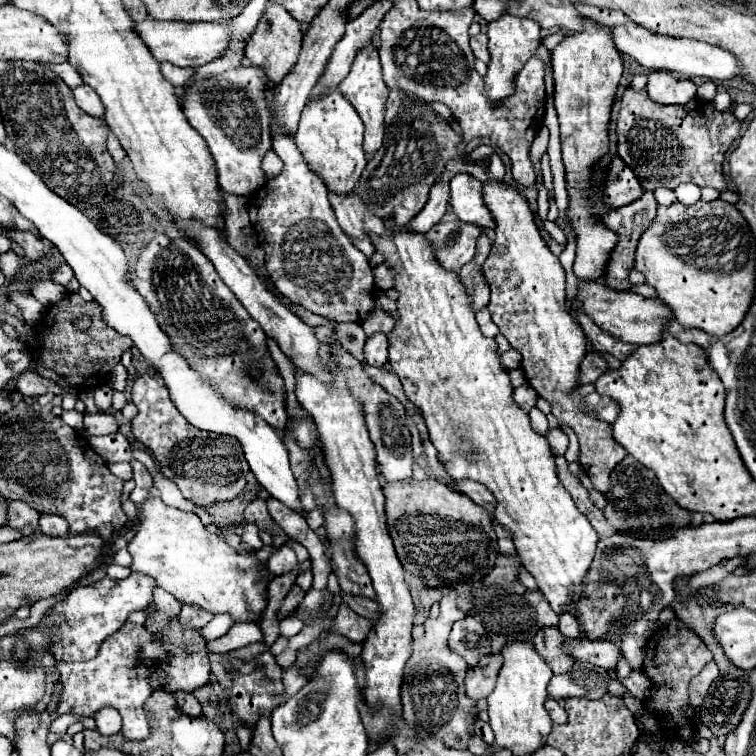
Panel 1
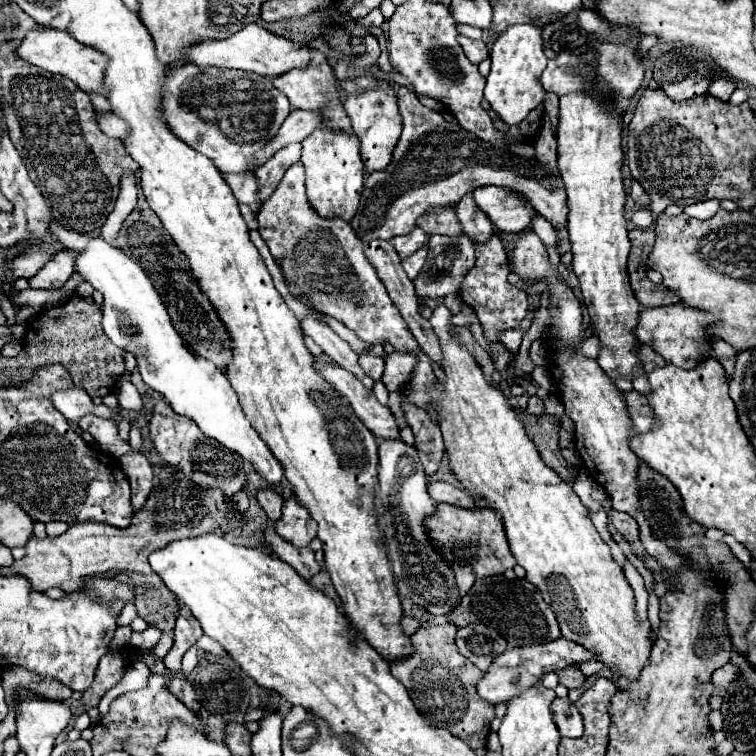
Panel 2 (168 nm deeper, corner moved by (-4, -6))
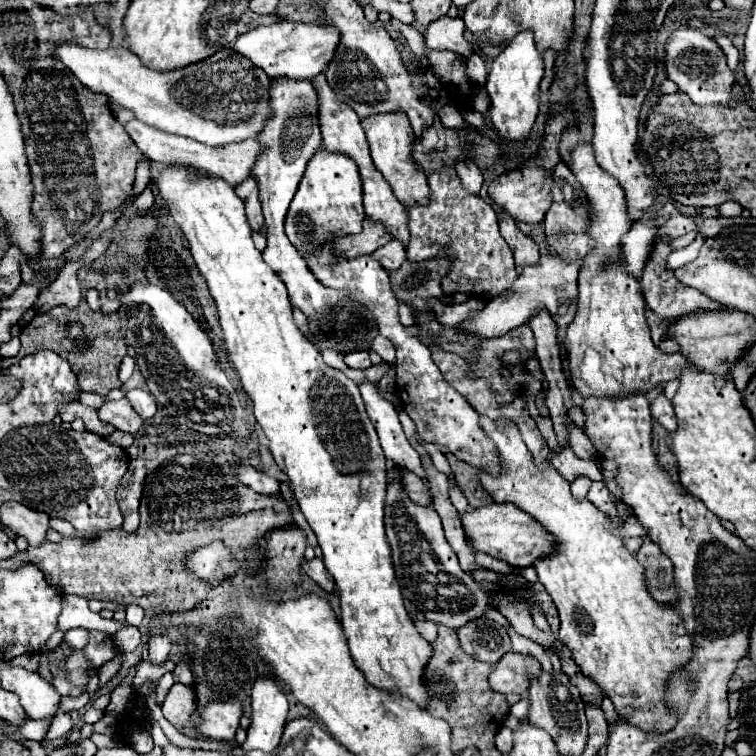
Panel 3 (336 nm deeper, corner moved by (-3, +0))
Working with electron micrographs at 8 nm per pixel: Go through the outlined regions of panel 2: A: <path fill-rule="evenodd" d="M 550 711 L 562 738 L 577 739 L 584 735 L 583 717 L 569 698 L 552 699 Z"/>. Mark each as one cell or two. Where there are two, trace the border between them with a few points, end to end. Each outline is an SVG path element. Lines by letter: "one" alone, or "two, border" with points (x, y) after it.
A: one

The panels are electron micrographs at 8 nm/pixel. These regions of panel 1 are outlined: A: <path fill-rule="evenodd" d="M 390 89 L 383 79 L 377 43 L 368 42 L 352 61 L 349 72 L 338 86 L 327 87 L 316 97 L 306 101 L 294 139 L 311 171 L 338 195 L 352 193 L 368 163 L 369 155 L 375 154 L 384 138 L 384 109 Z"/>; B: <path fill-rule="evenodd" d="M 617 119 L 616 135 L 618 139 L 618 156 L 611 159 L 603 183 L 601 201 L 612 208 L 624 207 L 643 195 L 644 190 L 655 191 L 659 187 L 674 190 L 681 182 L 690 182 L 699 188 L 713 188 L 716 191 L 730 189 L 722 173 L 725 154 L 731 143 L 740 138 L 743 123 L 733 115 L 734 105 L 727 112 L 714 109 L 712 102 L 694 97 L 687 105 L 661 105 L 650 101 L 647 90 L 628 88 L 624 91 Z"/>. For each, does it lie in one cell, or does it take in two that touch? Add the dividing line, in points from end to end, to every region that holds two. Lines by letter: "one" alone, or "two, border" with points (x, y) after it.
A: two, border (338, 85), (338, 90), (362, 120), (362, 148), (368, 155)
B: two, border (617, 156), (632, 171), (644, 189)

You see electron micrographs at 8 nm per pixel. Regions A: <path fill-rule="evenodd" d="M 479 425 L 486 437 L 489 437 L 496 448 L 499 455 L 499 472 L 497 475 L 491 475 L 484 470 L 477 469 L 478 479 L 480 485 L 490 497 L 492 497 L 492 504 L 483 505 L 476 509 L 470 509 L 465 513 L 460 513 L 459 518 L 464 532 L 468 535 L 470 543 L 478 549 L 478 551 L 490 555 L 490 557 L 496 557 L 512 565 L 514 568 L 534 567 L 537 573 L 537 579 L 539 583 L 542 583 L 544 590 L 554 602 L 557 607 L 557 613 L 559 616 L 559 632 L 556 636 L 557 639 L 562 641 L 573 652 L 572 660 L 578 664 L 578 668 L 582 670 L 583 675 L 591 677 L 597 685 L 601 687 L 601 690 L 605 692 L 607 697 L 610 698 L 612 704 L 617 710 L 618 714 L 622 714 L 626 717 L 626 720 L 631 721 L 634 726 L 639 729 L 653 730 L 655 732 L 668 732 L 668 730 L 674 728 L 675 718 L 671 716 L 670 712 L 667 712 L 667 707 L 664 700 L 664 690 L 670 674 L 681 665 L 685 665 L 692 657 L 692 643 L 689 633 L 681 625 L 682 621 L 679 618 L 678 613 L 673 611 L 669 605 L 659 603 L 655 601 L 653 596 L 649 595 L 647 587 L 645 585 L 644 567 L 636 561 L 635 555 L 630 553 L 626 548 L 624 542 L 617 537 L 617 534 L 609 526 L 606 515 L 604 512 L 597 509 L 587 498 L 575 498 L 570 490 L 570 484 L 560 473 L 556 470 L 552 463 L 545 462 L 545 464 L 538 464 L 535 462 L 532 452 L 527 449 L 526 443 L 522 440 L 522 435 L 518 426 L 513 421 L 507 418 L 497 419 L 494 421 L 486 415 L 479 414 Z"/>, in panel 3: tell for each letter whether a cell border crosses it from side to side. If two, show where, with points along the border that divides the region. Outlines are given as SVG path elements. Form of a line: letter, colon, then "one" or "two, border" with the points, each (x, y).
A: two, border (493, 502), (510, 502), (517, 506), (552, 537), (553, 545), (550, 551), (531, 566)

